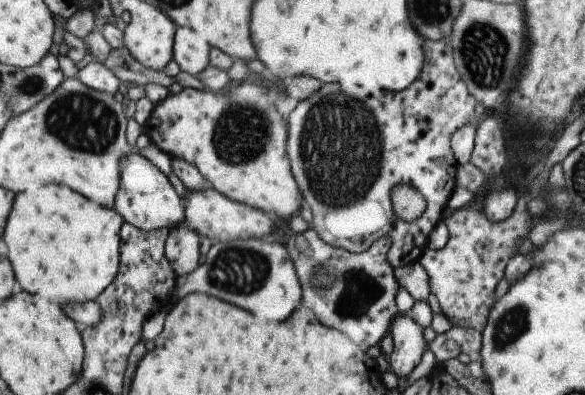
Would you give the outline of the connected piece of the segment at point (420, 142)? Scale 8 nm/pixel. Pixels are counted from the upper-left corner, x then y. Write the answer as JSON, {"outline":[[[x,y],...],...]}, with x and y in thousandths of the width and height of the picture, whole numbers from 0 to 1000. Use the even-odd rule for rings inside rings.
{"outline":[[[728,101],[721,114],[721,182],[694,228],[624,235],[610,200],[598,223],[590,208],[554,210],[528,251],[509,258],[494,291],[494,392],[501,392],[508,463],[515,463],[515,484],[521,484],[533,534],[537,582],[561,618],[603,641],[621,641],[643,610],[668,603],[663,653],[674,678],[720,666],[733,630],[733,597],[757,559],[761,527],[781,476],[785,413],[774,382],[773,342],[786,322],[815,306],[812,266],[817,256],[788,200],[774,116],[762,101]],[[684,468],[703,471],[730,506],[733,534],[713,559],[697,562],[677,542],[670,489]]]}

